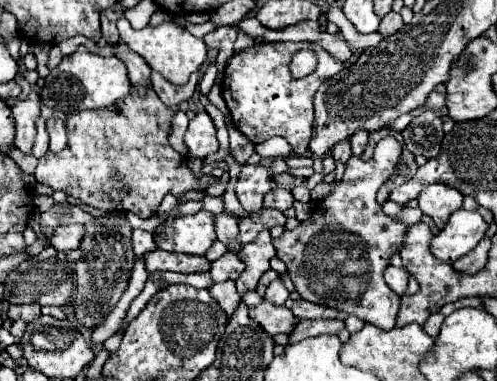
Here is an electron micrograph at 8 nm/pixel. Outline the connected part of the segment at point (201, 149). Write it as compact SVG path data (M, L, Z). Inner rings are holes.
M206 111L196 113L196 117L190 121L190 127L184 135L184 143L188 147L188 155L198 159L204 159L218 151L216 127Z

